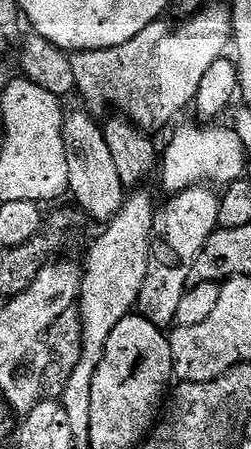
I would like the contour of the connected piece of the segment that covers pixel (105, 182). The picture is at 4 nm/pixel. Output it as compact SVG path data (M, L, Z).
M69 113L64 119L64 148L70 194L94 221L109 223L124 204L126 188L122 176L118 176L118 168L114 168L114 156L110 156L101 123L88 114Z

